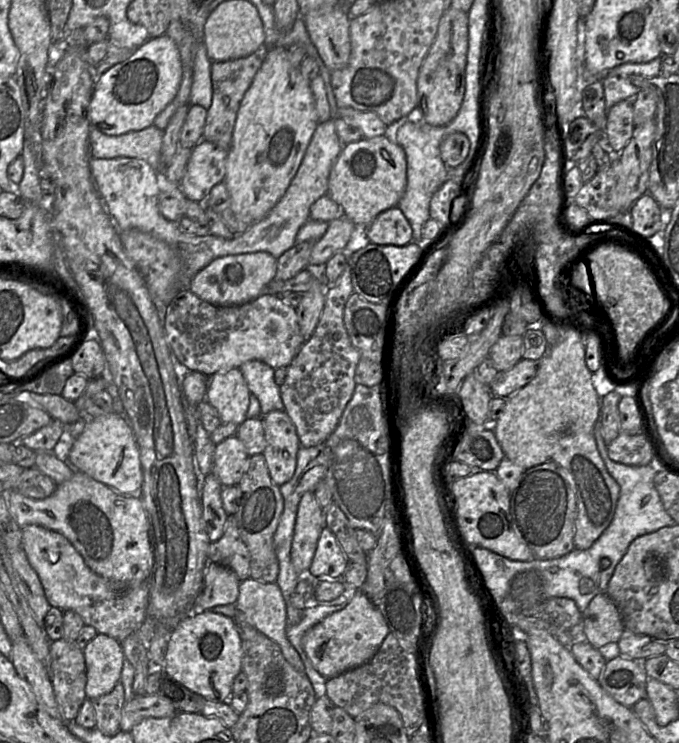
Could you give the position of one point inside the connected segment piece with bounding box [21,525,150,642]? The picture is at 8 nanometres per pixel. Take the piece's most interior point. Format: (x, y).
(117, 608)

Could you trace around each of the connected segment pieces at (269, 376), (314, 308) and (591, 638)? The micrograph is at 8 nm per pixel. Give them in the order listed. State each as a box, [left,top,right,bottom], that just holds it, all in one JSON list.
[[239,360,284,415],[295,266,329,341],[583,593,625,649]]

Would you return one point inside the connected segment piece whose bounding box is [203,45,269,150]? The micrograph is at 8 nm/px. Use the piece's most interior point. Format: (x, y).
(231, 79)

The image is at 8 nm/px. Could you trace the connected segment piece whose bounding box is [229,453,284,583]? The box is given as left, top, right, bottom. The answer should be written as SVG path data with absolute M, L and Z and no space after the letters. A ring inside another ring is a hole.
M263 455L249 457L248 467L237 485L241 491L238 508L233 516L241 536L250 553L250 578L274 583L279 574L279 562L273 545L274 533L283 512L284 501L280 487L270 478Z

